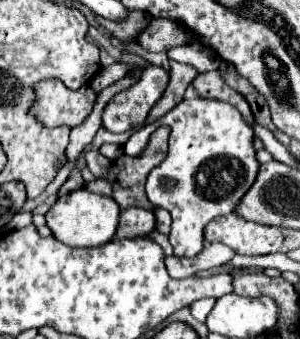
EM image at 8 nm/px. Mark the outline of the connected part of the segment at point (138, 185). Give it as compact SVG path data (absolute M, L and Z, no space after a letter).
M161 126L157 128L147 148L141 152L141 156L119 156L115 162L111 162L105 180L113 188L113 200L125 210L131 206L139 206L145 210L155 210L157 206L151 204L143 192L149 172L158 166L167 156L167 144L169 144L171 128Z

